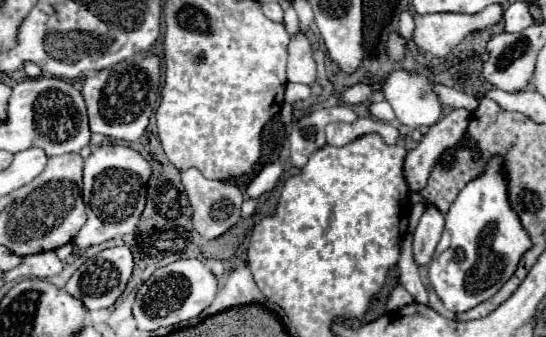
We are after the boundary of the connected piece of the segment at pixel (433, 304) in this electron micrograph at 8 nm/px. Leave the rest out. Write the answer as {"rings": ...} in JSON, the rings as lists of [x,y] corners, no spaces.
{"rings":[[[429,289],[429,307],[431,307],[431,309],[435,309],[437,313],[441,313],[441,315],[443,315],[443,317],[447,317],[447,319],[453,319],[453,317],[455,317],[451,311],[447,311],[447,309],[445,309],[445,305],[441,303],[441,299],[437,297],[437,293],[435,293],[433,289]]]}

